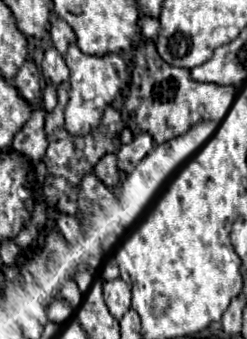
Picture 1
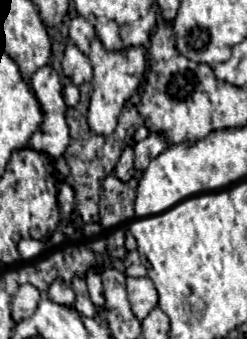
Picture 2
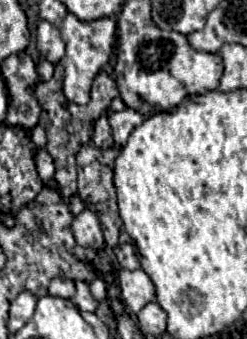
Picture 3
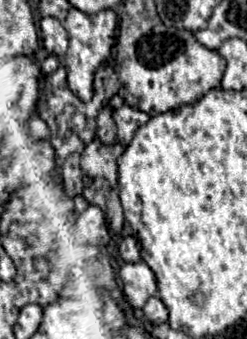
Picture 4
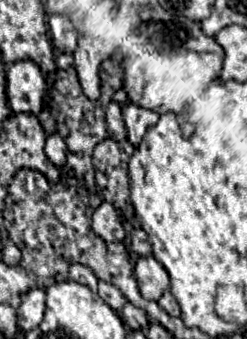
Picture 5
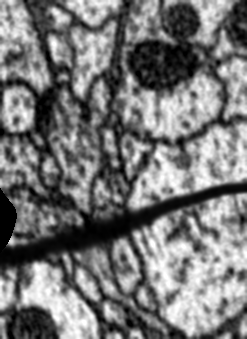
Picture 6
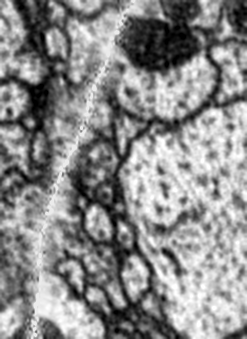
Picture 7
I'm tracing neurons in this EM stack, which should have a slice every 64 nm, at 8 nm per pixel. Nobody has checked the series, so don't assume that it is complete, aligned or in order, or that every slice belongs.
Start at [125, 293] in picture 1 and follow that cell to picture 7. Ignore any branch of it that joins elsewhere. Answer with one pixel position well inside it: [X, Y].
[136, 273]

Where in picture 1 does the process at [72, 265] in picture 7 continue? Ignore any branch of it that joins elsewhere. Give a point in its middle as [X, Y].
[59, 311]

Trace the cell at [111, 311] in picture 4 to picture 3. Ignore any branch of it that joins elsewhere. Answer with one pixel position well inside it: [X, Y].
[97, 288]

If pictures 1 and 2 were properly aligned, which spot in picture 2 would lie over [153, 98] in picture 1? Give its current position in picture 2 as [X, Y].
[168, 94]

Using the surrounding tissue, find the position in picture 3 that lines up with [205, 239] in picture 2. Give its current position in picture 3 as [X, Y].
[199, 230]

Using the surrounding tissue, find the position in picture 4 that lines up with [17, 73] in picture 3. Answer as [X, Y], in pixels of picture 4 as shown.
[18, 70]

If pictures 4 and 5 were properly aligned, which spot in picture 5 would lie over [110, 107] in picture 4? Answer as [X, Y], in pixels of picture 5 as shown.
[119, 104]

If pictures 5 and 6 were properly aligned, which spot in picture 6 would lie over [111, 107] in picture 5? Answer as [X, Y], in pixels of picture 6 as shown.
[105, 131]

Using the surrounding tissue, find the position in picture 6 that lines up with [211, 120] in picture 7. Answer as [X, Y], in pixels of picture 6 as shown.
[215, 143]

